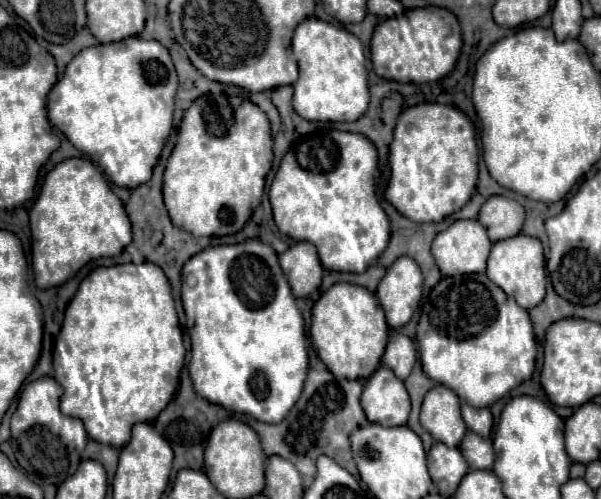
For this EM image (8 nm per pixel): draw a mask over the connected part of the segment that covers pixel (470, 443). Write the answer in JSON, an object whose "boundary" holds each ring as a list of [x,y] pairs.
{"boundary":[[[466,432],[458,448],[464,454],[470,470],[492,470],[494,450],[490,438],[480,438],[474,432]]]}

